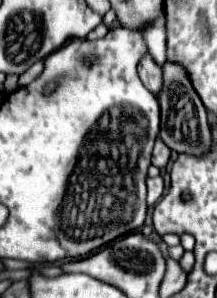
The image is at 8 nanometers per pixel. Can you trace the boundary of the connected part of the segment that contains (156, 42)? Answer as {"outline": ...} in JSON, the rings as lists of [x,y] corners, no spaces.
{"outline":[[[165,16],[156,19],[149,24],[147,29],[142,31],[143,39],[149,48],[149,53],[159,66],[163,66],[167,60],[167,45],[166,45],[166,31],[165,31]]]}

